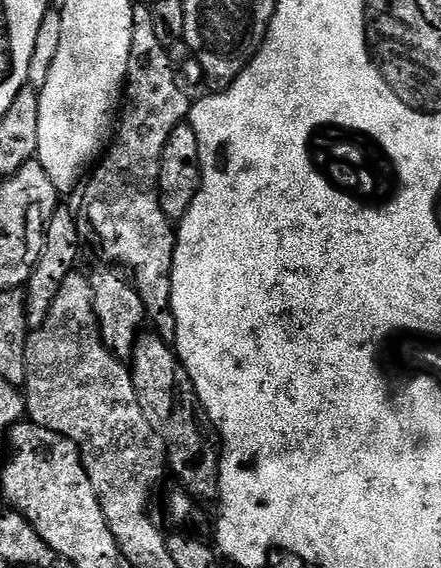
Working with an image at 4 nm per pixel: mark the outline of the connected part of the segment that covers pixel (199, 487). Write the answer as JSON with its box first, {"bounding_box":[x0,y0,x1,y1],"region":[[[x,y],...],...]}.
{"bounding_box":[131,331,221,502],"region":[[[156,331],[142,332],[133,345],[131,372],[139,407],[143,407],[147,423],[151,423],[163,439],[168,468],[181,480],[180,488],[202,502],[214,500],[219,491],[221,442],[211,419],[199,403],[191,375],[187,375],[183,363],[177,358],[176,348],[168,345]]]}

